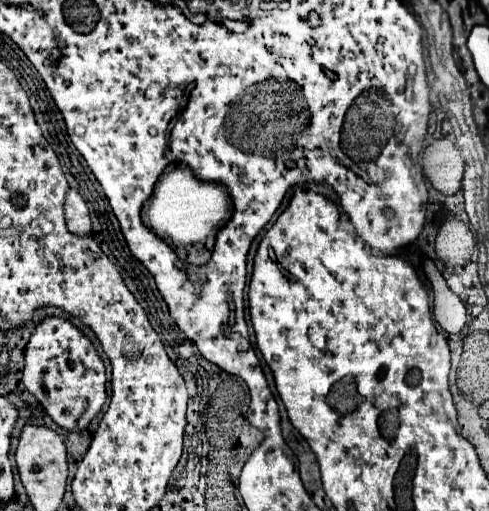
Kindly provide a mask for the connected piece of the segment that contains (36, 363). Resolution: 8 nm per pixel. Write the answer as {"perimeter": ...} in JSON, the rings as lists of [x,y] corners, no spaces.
{"perimeter":[[[48,317],[32,333],[26,345],[22,383],[38,399],[50,419],[66,431],[82,431],[90,425],[106,401],[104,363],[82,331],[66,319]]]}

